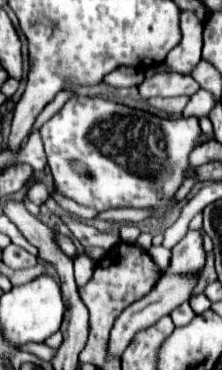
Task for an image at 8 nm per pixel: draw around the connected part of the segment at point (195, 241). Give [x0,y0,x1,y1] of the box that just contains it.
[167,231,205,273]

